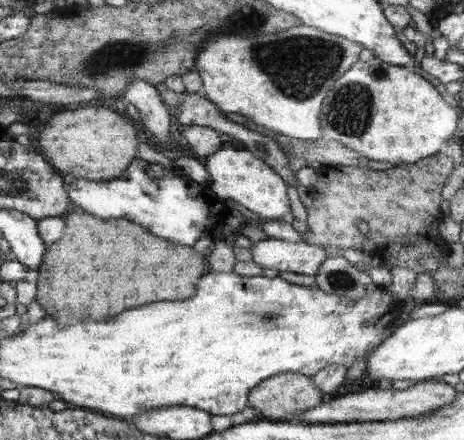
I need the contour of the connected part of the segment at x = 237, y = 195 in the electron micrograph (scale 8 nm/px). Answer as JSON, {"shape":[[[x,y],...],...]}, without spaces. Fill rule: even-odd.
{"shape":[[[231,143],[203,160],[211,176],[210,188],[222,199],[231,199],[256,213],[264,220],[277,220],[291,212],[287,196],[287,181],[267,161],[261,160],[247,149],[237,149]]]}

